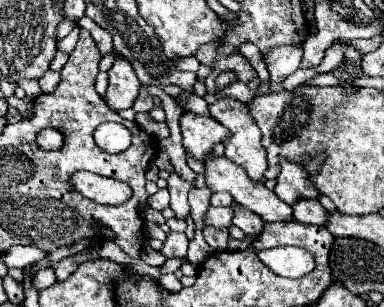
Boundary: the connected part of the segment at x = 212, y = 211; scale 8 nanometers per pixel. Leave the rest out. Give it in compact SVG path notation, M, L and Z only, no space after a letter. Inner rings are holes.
M209 208L205 216L205 224L211 224L215 228L229 228L233 222L233 208Z

